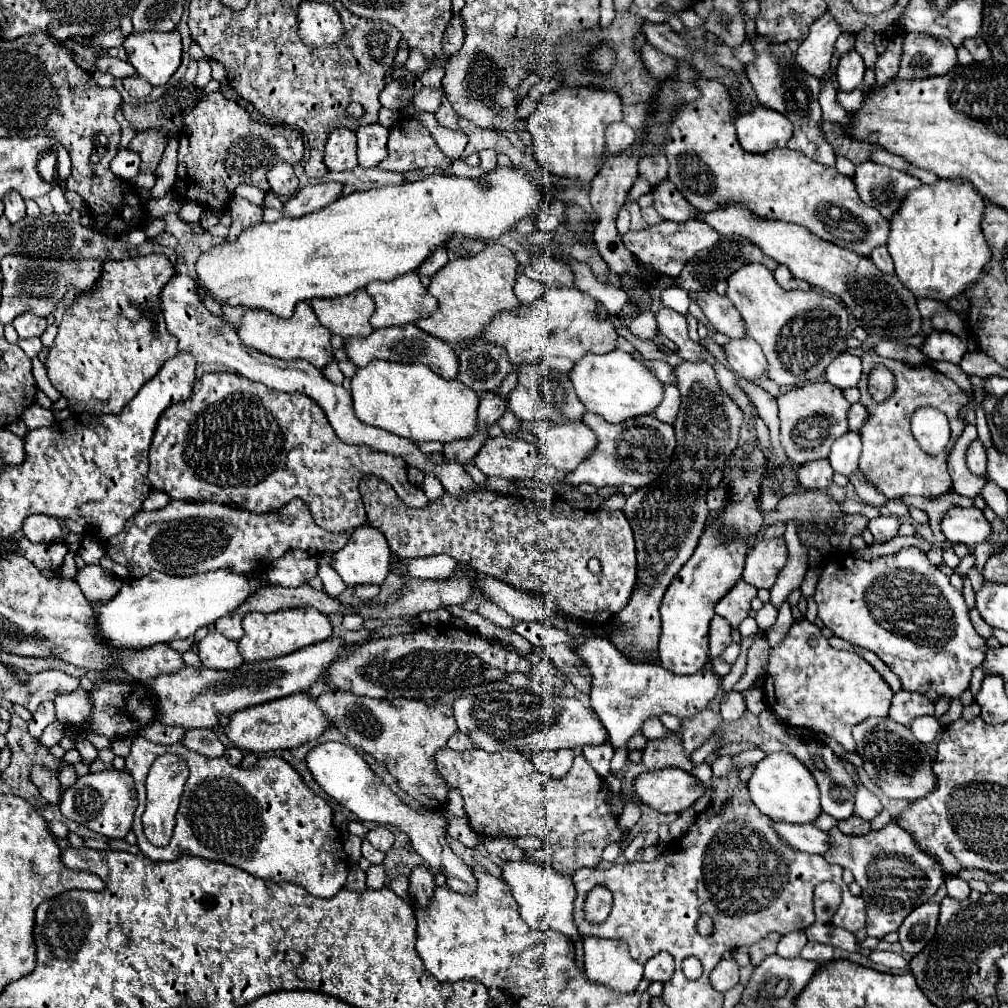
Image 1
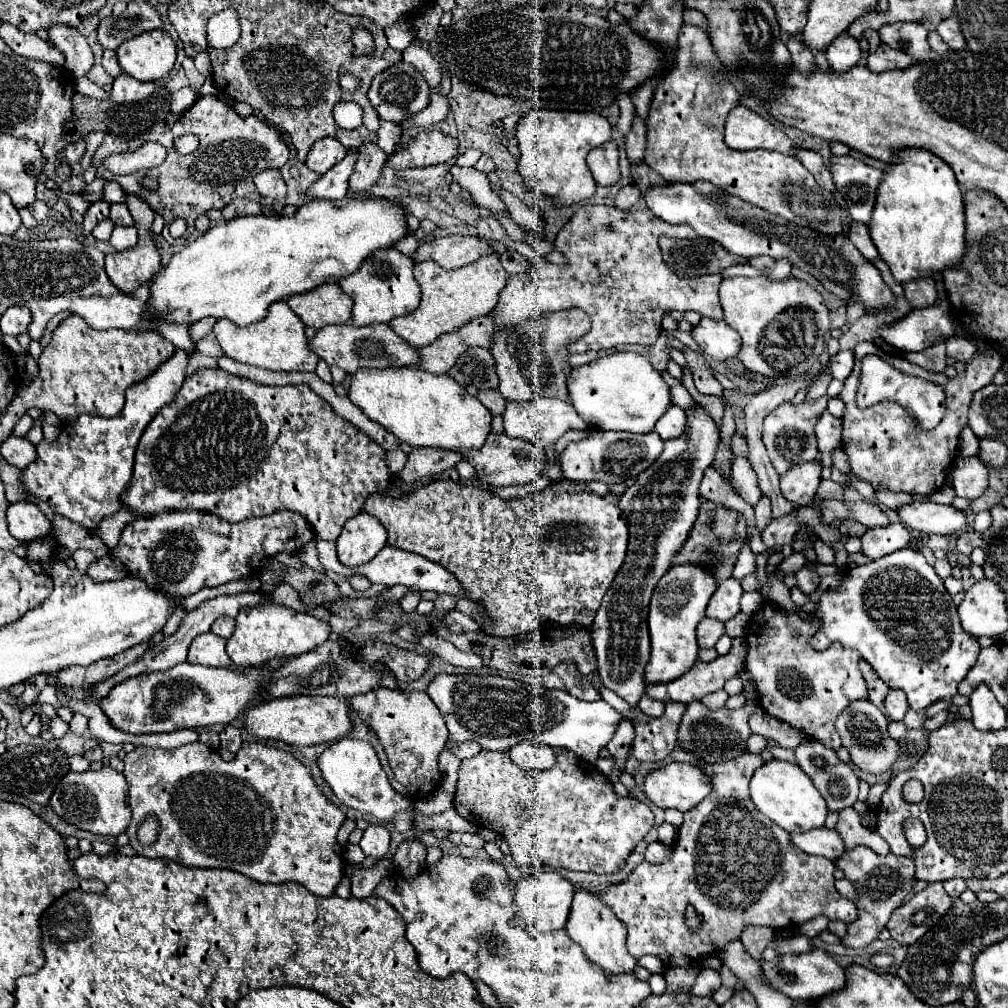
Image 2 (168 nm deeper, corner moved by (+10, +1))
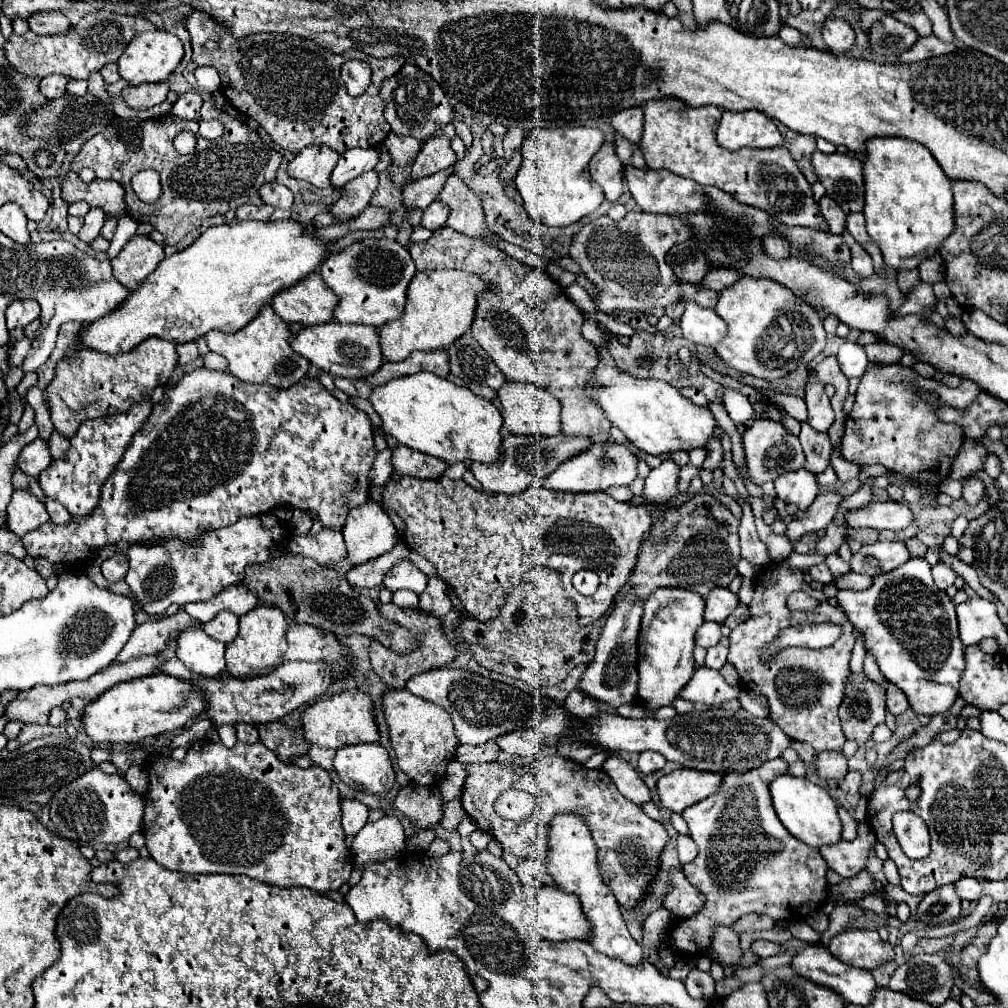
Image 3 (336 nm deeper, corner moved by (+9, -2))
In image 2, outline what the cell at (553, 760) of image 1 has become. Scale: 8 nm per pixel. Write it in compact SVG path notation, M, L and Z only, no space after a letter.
M540 740L520 742L508 750L512 762L524 770L550 770L556 764L556 752Z

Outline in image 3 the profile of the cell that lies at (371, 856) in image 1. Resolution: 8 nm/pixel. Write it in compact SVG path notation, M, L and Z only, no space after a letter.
M341 799L341 825L347 835L357 835L367 823L367 805L355 799Z

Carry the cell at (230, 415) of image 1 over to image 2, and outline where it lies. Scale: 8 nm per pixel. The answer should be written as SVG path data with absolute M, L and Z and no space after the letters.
M204 368L204 370L198 370L190 378L184 380L176 400L166 404L154 416L154 420L148 424L148 428L144 430L140 444L136 448L134 478L132 478L132 486L124 494L124 504L128 508L132 508L134 512L138 512L140 516L152 516L152 514L164 512L164 510L202 510L202 512L212 512L226 522L240 522L240 520L246 520L250 516L266 516L266 514L274 514L280 510L296 510L296 512L304 514L304 518L312 526L316 538L336 540L338 534L342 532L344 522L362 512L364 496L384 492L388 486L390 486L390 468L386 464L384 448L380 444L376 444L370 436L360 432L354 424L350 424L348 420L338 416L330 408L330 404L324 398L320 398L316 392L312 392L306 384L300 384L300 386L264 386L264 384L256 384L248 378L228 374L220 368L214 368L214 370Z

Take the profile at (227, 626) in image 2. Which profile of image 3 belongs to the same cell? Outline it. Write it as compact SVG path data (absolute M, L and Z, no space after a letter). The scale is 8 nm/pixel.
M223 611L213 621L205 623L203 631L221 643L231 643L239 631L239 617L231 611Z

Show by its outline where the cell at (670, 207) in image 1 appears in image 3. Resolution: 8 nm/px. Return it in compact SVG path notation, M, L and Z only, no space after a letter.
M615 131L613 141L615 141L615 153L617 153L617 157L623 165L633 165L633 167L641 167L641 169L645 167L639 145L633 145L631 141L625 141L625 137L621 137L617 131Z

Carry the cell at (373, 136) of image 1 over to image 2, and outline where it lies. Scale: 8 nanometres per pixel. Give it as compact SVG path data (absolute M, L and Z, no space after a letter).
M362 142L356 154L360 154L360 158L356 160L356 166L348 184L350 184L350 190L360 192L376 184L380 170L386 162L386 152L376 142Z

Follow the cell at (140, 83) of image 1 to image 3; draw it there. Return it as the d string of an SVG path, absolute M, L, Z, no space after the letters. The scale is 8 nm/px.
M143 83L139 87L125 87L123 99L133 109L149 109L165 101L169 93L169 83Z

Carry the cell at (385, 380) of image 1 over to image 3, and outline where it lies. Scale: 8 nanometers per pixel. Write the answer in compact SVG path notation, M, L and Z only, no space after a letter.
M421 371L391 379L373 389L371 403L383 419L383 431L391 433L401 445L439 457L449 465L457 461L493 465L499 459L503 425L499 409L489 399L481 399L445 377Z

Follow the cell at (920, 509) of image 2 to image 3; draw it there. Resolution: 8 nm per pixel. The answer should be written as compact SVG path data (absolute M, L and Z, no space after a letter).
M899 501L869 503L861 509L845 513L845 527L849 529L893 529L901 531L911 525L913 513Z

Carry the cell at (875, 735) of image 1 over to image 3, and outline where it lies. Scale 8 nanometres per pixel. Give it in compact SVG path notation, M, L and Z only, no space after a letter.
M851 673L845 683L845 697L839 707L839 719L847 739L855 739L859 747L865 747L871 741L871 733L879 723L885 723L885 691L887 683L875 683L865 673Z

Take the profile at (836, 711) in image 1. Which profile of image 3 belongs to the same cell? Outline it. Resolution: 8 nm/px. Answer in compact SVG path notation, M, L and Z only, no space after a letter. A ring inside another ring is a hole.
M787 559L785 561L773 561L765 565L757 579L755 579L755 595L749 605L749 619L739 623L731 635L729 635L729 657L741 677L741 687L763 695L769 701L769 717L785 729L785 733L795 741L807 741L813 745L817 753L841 749L845 743L845 735L839 725L837 709L841 705L841 699L845 695L845 679L851 673L849 659L851 649L855 643L853 625L849 625L849 619L845 613L841 613L839 607L829 605L823 591L813 589L807 581L803 571L793 569ZM793 591L805 591L807 595L815 597L819 601L819 607L813 611L791 611L787 609L787 597ZM797 623L837 623L843 625L843 635L835 641L835 645L825 649L801 649L801 647L789 647L777 653L775 659L769 663L759 661L759 649L771 643L783 629Z

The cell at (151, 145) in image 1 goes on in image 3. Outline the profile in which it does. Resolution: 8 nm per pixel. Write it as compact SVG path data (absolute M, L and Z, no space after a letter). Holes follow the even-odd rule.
M205 101L201 107L201 119L219 119L225 125L225 133L217 141L199 137L199 151L179 155L171 145L171 137L181 131L197 133L199 121L185 121L175 115L163 115L159 119L143 121L141 143L125 145L119 127L105 127L101 133L85 141L81 151L71 161L71 169L79 173L83 167L91 167L99 179L113 179L125 189L125 211L137 223L151 223L165 235L167 245L177 245L189 231L201 227L203 219L235 211L245 203L263 205L259 187L275 181L275 171L281 165L283 155L265 143L259 133L243 125L235 117L217 109L215 103ZM143 169L155 169L161 177L161 197L155 203L143 203L131 189L129 181Z

